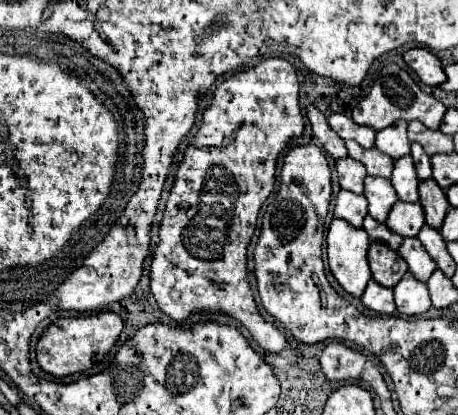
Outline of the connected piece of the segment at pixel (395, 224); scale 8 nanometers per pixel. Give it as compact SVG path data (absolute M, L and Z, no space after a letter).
M398 201L392 207L392 211L386 219L386 225L390 225L390 229L402 237L416 237L418 229L422 229L426 225L424 209L418 201L416 203Z

